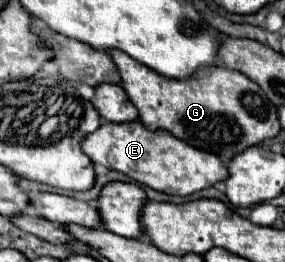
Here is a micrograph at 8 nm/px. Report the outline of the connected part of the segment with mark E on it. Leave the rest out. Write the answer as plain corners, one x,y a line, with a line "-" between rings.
139,120
129,124
105,122
99,130
89,134
89,138
85,138
83,150
95,164
123,172
135,182
171,196
191,196
193,192
209,188
229,176
227,166
215,154
197,150
169,132
151,132

